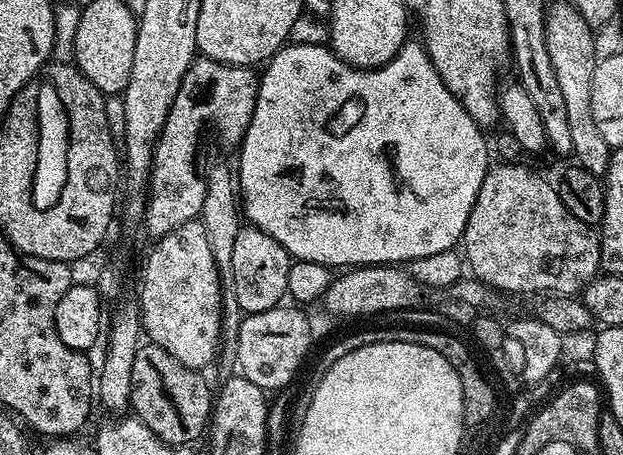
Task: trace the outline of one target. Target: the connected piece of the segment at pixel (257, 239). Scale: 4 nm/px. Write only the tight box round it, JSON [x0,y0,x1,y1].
[231,226,291,313]

